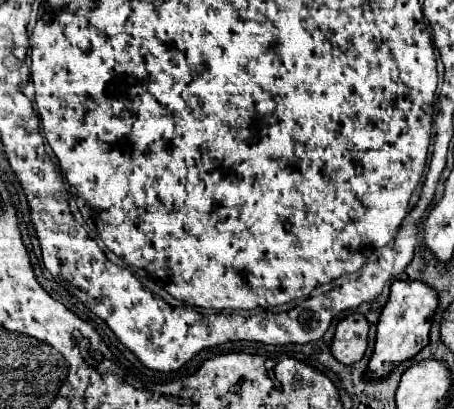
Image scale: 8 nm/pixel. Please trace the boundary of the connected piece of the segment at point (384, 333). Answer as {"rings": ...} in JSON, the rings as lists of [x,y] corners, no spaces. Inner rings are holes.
{"rings":[[[395,281],[391,285],[391,295],[383,307],[377,323],[375,349],[369,359],[365,375],[369,379],[385,379],[399,363],[415,357],[429,343],[429,329],[433,309],[437,307],[437,295],[431,287],[419,281]]]}

